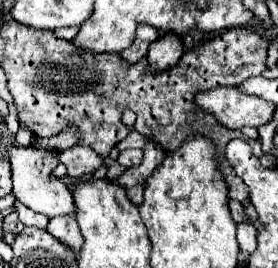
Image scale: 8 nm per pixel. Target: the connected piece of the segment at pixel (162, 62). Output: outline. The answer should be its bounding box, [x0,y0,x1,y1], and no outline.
[145,34,185,72]

